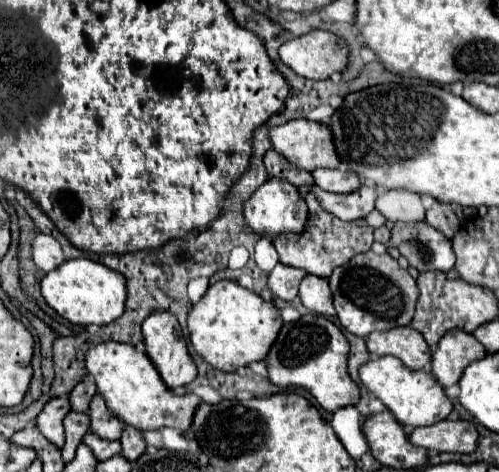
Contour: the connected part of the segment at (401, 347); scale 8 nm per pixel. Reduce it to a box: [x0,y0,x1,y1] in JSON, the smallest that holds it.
[366,327,430,371]

